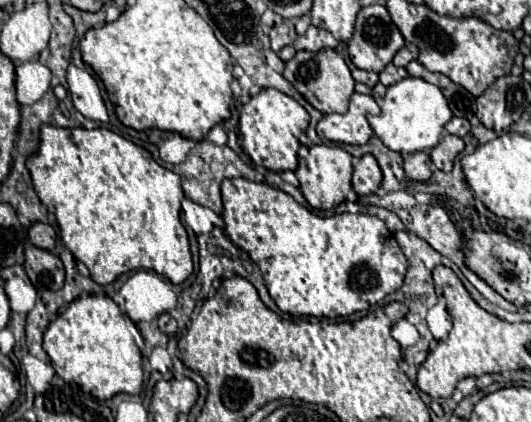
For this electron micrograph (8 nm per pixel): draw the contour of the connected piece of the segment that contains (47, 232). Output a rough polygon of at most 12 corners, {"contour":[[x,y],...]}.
{"contour":[[36,222],[28,238],[36,248],[54,250],[54,228]]}

